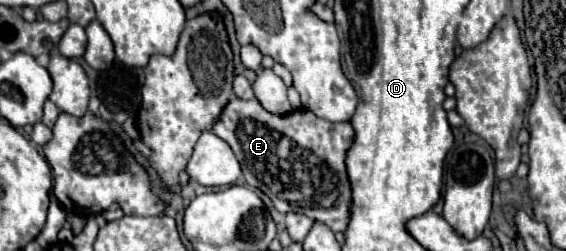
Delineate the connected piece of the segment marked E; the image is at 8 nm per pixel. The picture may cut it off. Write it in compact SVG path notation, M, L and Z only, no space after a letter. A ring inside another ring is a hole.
M233 96L221 114L221 120L213 126L213 132L233 148L247 184L259 188L265 196L269 196L271 202L275 204L275 210L283 214L299 212L315 222L323 222L333 232L345 232L349 222L349 204L351 204L349 180L345 172L345 152L353 142L353 128L349 122L333 124L303 108L283 116L269 114L259 104L259 100L255 98L241 100Z

